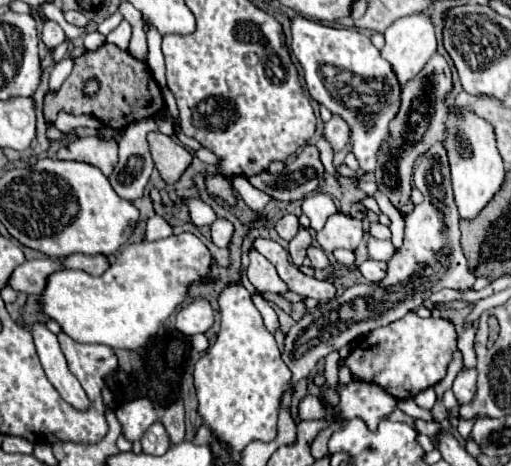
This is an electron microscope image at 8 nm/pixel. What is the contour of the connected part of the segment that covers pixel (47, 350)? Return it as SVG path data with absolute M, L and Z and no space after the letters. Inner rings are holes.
M35 323L31 335L35 339L35 347L43 363L45 375L53 383L53 387L59 391L59 395L75 409L87 409L89 399L83 387L79 385L79 381L75 379L75 375L65 365L65 355L57 343L57 337L49 329L45 329L41 323Z

